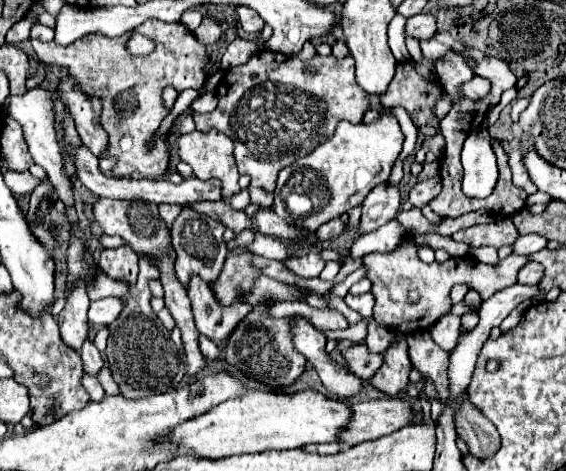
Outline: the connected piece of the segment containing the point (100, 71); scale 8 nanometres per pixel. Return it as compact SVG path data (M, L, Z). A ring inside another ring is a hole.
M147 20L141 26L135 28L135 32L151 38L155 42L155 50L147 56L131 56L127 54L127 36L117 36L117 38L107 38L103 34L87 34L79 40L75 40L69 46L57 46L55 42L41 42L41 40L31 40L35 54L46 66L65 66L71 76L75 76L75 82L79 82L81 90L89 96L95 96L103 102L103 112L101 112L101 126L109 134L109 148L105 156L117 156L119 162L113 168L113 176L133 176L139 174L143 178L163 178L167 172L169 164L169 148L167 148L167 138L159 138L155 142L155 148L149 150L147 142L149 138L155 136L155 130L159 128L161 120L169 114L169 110L163 106L161 100L161 90L165 86L173 86L175 90L187 90L187 88L201 88L207 80L203 68L209 62L207 50L197 38L183 26L183 24L167 24L161 20Z

